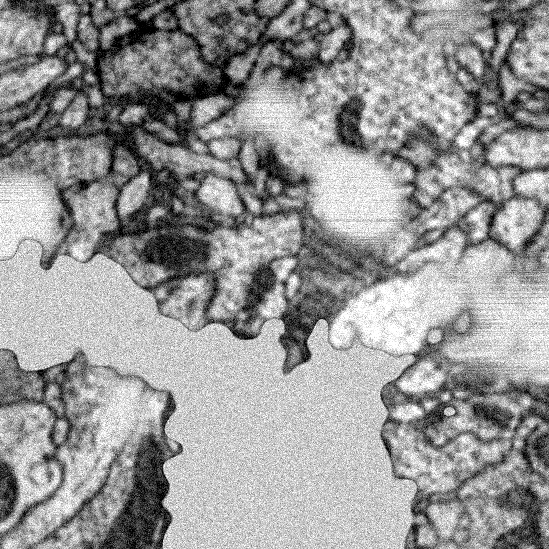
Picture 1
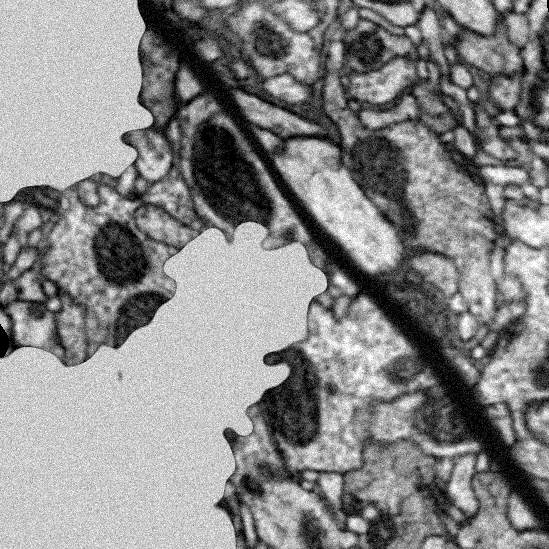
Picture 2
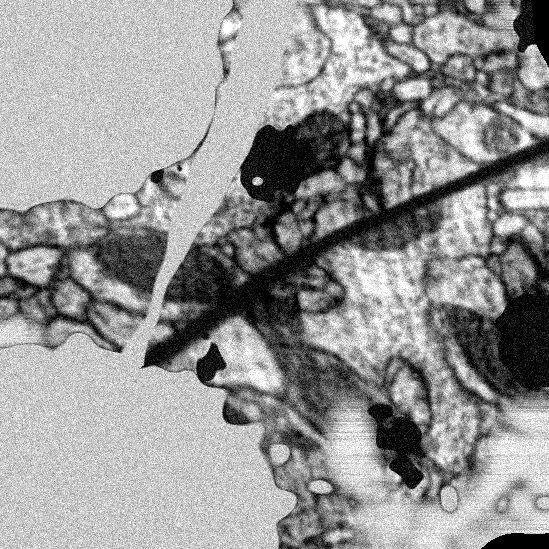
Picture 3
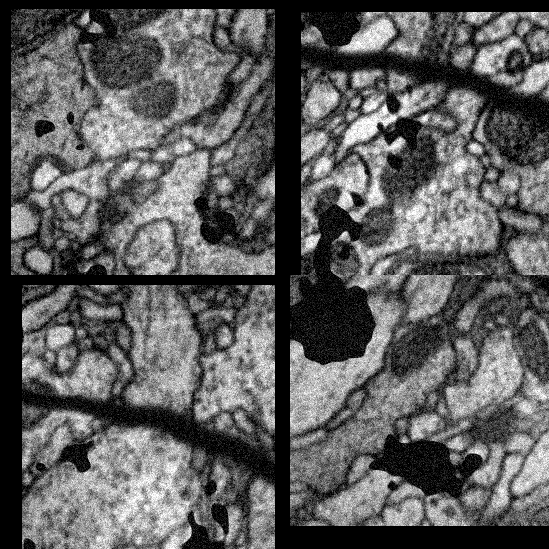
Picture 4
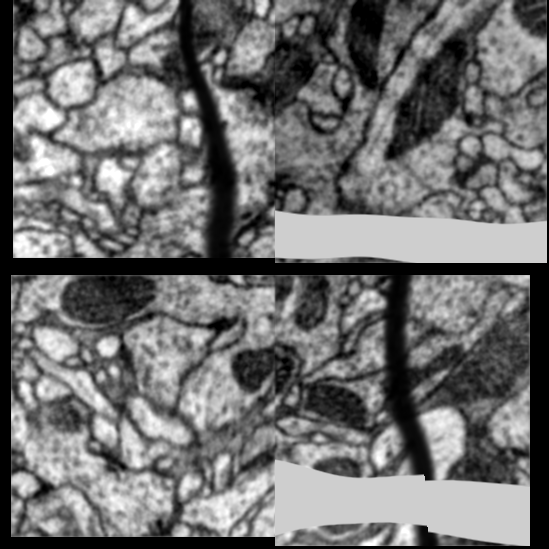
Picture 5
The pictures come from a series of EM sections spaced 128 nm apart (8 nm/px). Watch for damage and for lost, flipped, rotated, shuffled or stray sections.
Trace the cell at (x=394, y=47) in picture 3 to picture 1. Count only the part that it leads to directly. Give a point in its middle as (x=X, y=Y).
(x=74, y=117)

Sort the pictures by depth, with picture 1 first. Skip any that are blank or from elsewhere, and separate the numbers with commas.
1, 5, 3, 2, 4

